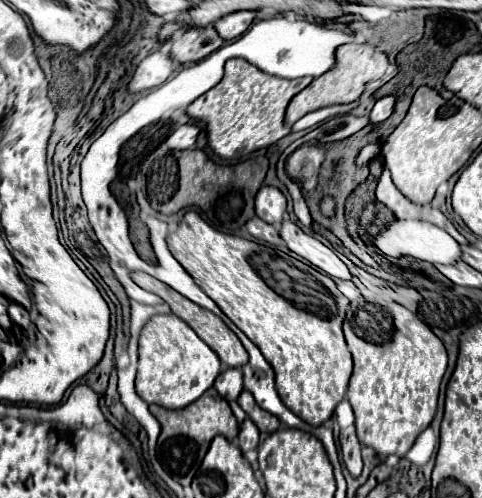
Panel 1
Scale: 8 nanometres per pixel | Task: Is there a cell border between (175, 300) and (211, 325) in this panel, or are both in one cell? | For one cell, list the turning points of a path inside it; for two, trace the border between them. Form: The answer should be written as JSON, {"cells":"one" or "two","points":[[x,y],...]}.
{"cells":"one","points":[[192,317]]}

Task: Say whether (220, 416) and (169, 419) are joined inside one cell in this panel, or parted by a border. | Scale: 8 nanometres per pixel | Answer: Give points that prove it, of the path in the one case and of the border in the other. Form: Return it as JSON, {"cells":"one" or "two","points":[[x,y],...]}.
{"cells":"one","points":[[195,416]]}

